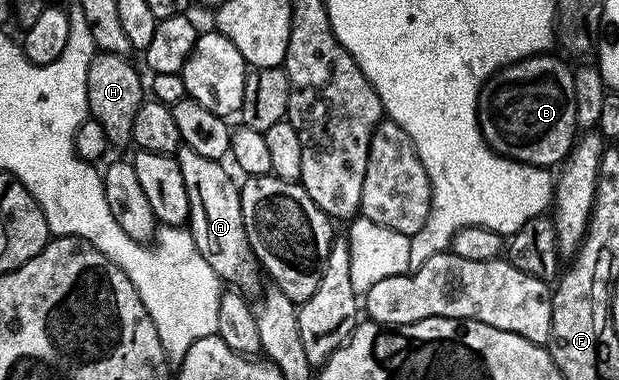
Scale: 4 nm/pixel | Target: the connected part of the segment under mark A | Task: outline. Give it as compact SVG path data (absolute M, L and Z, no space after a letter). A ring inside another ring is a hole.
M178 148L175 159L183 174L183 182L187 186L187 227L195 238L199 254L207 258L211 270L215 270L217 277L226 285L246 294L253 294L253 291L256 293L262 287L263 276L253 252L249 249L249 239L243 226L238 181L235 182L229 177L228 170L224 168L226 165L222 161L203 158L203 154L195 154L195 150L190 148Z

